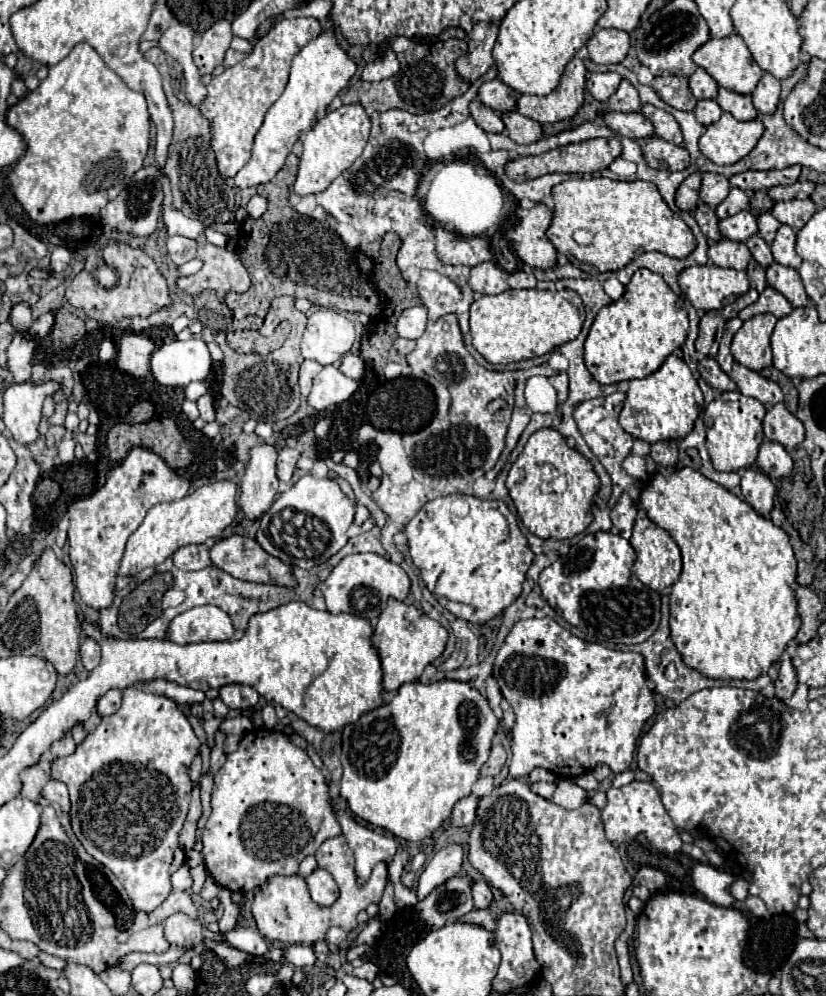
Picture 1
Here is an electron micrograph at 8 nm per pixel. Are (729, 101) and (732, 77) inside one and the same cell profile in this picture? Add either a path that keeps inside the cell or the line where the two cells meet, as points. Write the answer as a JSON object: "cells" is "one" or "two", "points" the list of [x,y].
{"cells":"two","points":[[719,87],[726,88],[726,90],[732,90],[732,92],[738,92],[738,94],[751,95]]}

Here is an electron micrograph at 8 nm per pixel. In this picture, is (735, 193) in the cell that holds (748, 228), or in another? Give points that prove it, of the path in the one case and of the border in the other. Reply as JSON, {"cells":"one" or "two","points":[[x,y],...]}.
{"cells":"two","points":[[719,219],[724,219],[728,216],[734,216],[734,214],[738,214],[738,212],[742,212],[742,210],[748,209]]}

